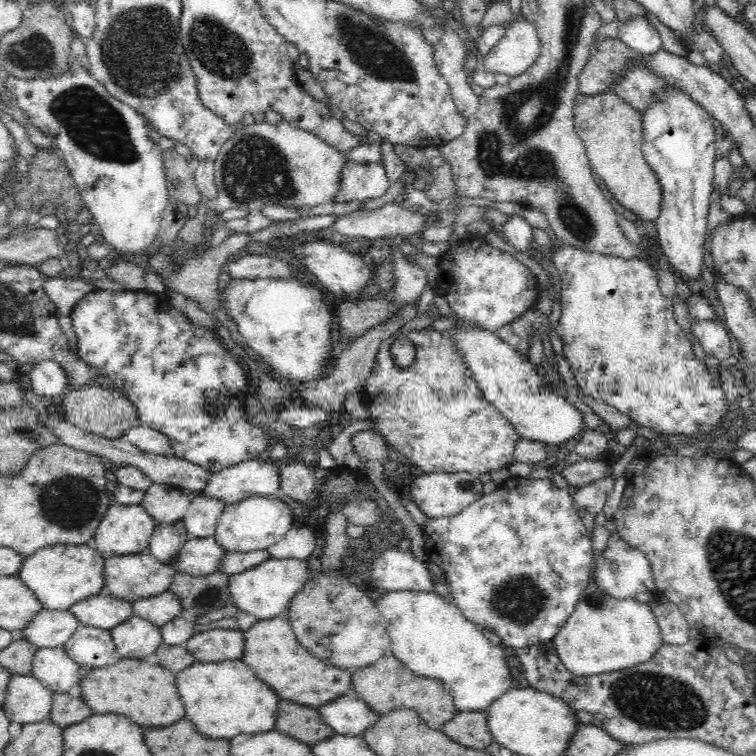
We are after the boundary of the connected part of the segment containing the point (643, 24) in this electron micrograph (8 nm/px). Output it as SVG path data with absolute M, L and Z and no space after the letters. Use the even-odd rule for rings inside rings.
M634 19L626 22L618 35L630 48L645 55L653 55L662 50L662 36L648 19Z

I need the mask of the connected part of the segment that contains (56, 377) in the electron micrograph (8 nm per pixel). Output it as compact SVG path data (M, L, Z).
M46 360L27 368L32 381L33 393L53 398L63 397L68 391L68 374L64 367L52 360Z

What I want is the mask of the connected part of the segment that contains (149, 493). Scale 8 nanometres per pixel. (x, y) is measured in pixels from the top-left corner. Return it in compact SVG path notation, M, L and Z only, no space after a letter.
M152 483L146 490L141 505L157 523L177 521L187 511L190 498L182 490L169 484Z

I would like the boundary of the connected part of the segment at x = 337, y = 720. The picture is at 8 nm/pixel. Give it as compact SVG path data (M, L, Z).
M352 692L318 710L326 724L329 724L336 733L346 736L364 735L370 728L376 727L381 719L381 713L376 712L366 704L366 701Z

